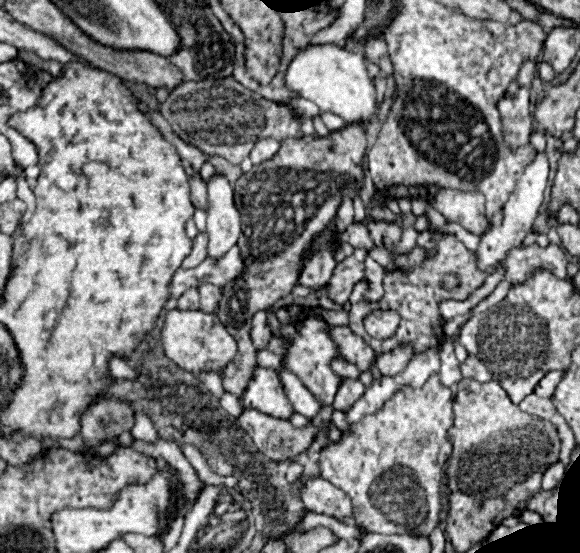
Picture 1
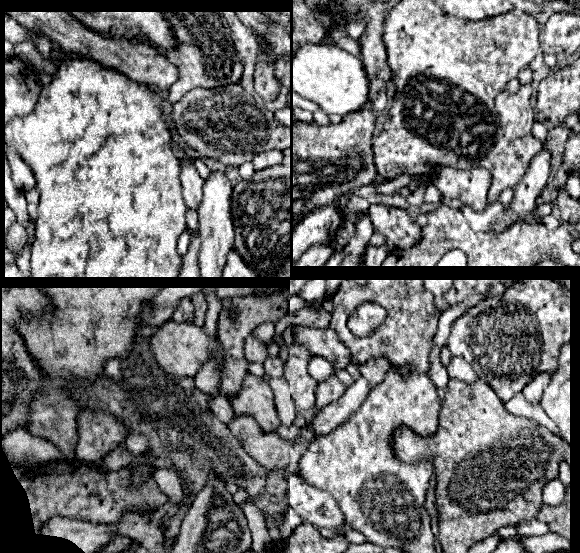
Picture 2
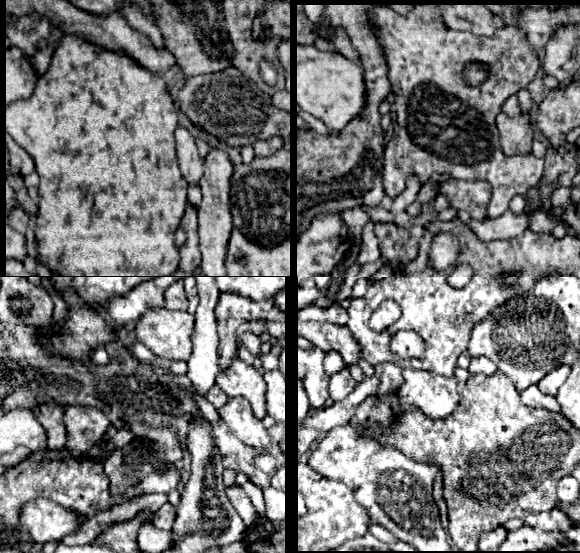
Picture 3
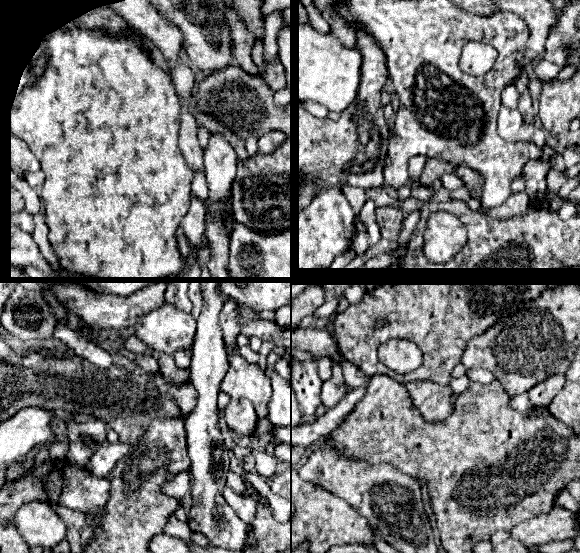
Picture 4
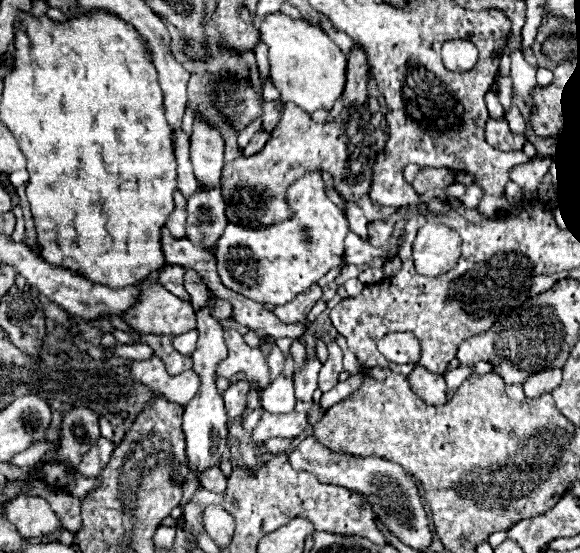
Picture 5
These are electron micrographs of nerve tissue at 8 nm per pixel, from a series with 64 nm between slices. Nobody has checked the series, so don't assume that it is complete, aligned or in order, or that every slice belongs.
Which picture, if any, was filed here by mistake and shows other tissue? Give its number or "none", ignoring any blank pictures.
none

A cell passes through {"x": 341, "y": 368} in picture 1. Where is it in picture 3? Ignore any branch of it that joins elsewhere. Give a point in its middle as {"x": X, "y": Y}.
{"x": 334, "y": 364}

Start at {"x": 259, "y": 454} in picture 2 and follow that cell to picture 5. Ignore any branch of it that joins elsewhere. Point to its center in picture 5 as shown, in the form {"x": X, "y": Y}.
{"x": 236, "y": 395}

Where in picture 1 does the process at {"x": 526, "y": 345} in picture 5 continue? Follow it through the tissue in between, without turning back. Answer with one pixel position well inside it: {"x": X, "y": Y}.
{"x": 529, "y": 334}

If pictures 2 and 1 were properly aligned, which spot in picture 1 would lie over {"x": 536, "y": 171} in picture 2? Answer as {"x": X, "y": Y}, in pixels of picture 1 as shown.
{"x": 531, "y": 189}

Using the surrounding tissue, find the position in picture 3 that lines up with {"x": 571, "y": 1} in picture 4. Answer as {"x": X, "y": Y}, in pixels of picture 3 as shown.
{"x": 569, "y": 15}

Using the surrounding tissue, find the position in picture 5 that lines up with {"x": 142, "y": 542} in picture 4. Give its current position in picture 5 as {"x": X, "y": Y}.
{"x": 139, "y": 537}

